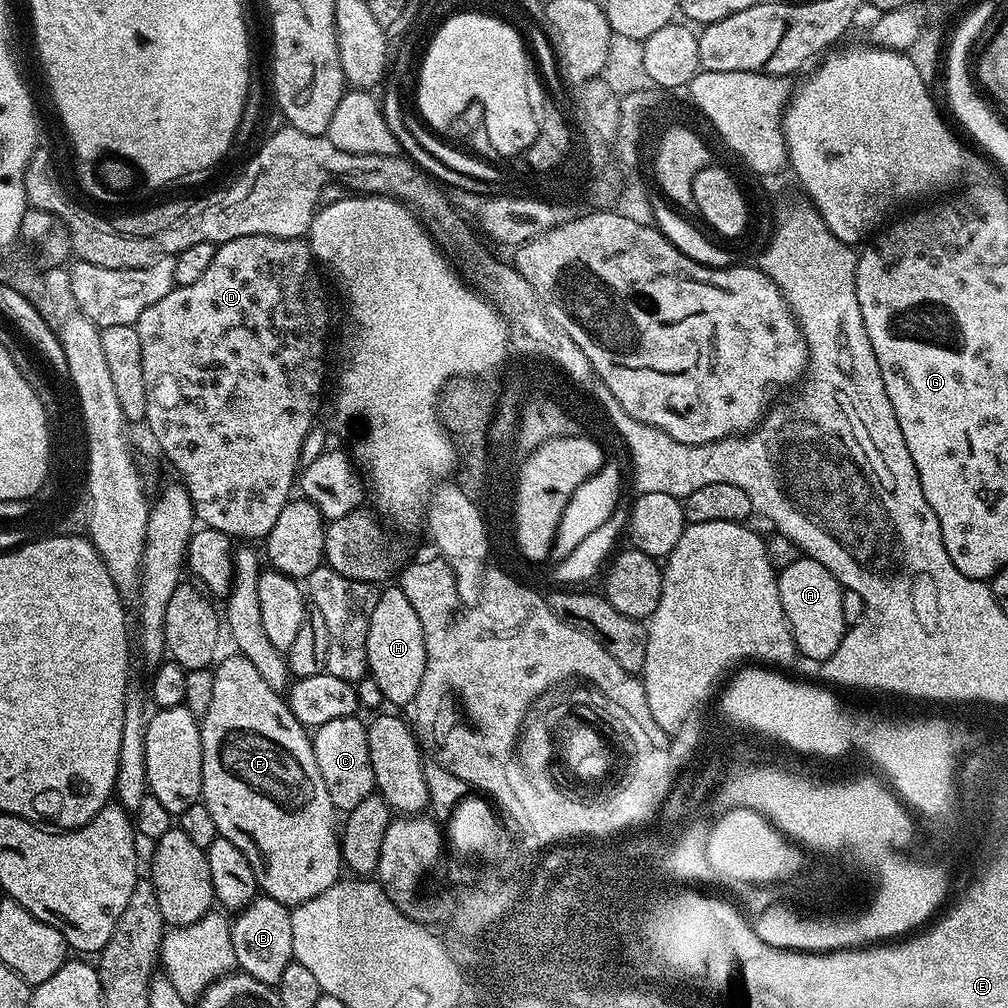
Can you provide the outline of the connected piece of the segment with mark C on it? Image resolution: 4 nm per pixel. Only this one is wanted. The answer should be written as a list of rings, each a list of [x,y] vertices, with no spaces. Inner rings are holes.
[[[359,715],[334,718],[334,722],[326,722],[321,728],[315,729],[312,736],[312,749],[318,762],[318,770],[322,770],[330,802],[340,814],[354,810],[354,806],[358,806],[362,798],[373,795],[376,787],[374,766],[370,766],[368,724],[360,719]]]

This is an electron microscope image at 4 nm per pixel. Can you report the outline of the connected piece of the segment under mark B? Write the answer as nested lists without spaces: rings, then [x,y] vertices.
[[[257,894],[250,904],[239,909],[230,920],[230,942],[234,946],[236,968],[241,973],[274,986],[282,978],[282,970],[293,963],[294,934],[289,905]]]

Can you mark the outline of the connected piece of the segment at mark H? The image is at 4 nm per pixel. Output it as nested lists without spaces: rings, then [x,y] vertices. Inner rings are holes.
[[[392,586],[385,592],[383,589],[377,595],[374,614],[370,614],[370,626],[366,634],[366,658],[368,671],[374,682],[378,682],[378,690],[382,690],[389,705],[411,705],[415,701],[418,686],[422,686],[422,674],[426,670],[426,642],[418,614],[414,614],[410,598],[406,598],[398,586]]]

